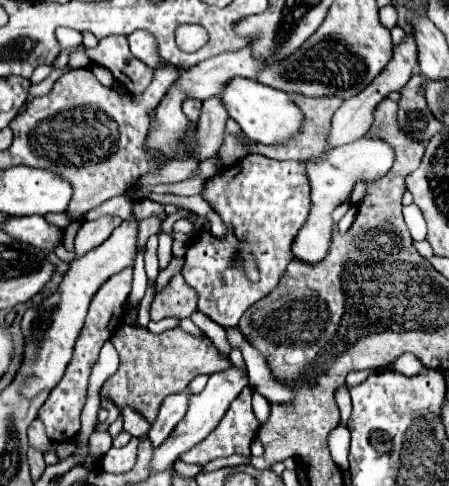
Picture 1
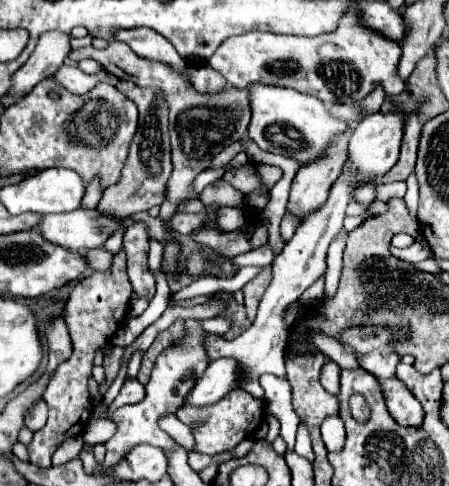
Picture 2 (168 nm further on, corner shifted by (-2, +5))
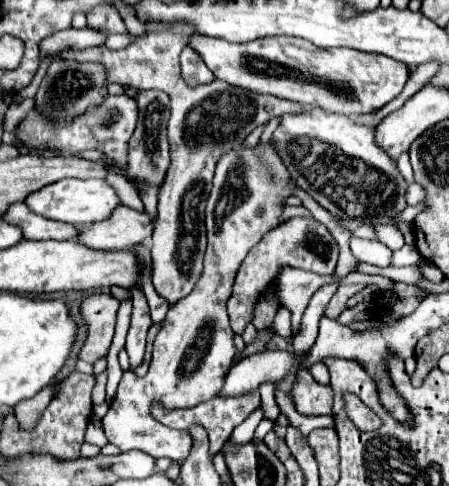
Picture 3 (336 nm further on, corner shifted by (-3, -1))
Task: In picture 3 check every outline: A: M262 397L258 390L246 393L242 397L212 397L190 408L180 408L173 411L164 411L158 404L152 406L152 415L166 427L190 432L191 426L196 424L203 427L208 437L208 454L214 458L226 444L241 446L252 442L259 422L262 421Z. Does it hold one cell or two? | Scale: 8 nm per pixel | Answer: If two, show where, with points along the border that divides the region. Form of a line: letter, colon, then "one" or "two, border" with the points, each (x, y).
A: two, border (259, 407), (253, 410), (230, 433), (227, 439), (229, 442)

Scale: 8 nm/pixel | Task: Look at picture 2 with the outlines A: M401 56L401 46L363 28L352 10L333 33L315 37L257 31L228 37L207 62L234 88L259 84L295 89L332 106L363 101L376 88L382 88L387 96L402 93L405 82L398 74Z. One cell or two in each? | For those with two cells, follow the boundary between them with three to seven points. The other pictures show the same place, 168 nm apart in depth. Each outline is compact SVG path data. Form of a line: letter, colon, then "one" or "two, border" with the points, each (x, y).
A: one

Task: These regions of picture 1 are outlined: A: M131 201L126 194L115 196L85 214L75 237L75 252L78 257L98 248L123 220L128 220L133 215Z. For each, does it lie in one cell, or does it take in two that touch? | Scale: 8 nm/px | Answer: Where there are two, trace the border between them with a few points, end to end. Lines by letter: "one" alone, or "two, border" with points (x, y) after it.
A: two, border (84, 220), (91, 220), (104, 215), (118, 216), (122, 220)

